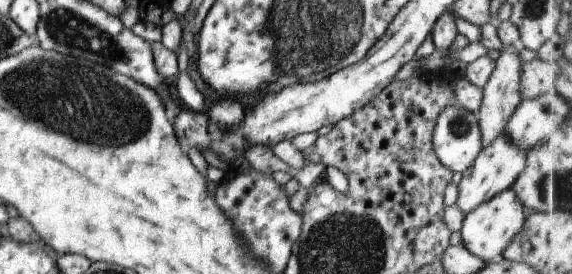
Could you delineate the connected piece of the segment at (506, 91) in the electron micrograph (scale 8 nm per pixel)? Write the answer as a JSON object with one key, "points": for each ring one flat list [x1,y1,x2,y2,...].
{"points":[[503,45,499,56,494,60,493,72,491,72,485,86,482,88,481,104,479,104,479,110,476,112,482,147,489,146,497,136,504,134,507,120,521,101,519,84,521,61,519,60,518,49,519,46,516,45]]}

